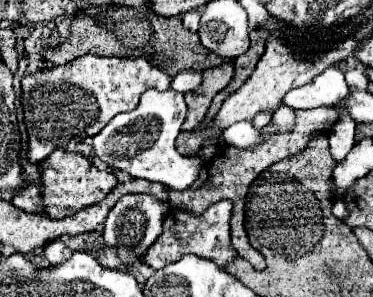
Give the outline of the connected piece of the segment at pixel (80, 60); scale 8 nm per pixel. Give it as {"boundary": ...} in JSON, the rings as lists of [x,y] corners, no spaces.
{"boundary":[[[82,55],[66,65],[58,65],[52,69],[40,69],[22,79],[22,107],[24,107],[24,123],[30,135],[30,153],[28,159],[32,163],[40,163],[54,149],[64,147],[66,143],[84,141],[92,137],[108,125],[108,121],[120,111],[132,111],[138,105],[138,99],[144,91],[156,89],[164,91],[170,85],[170,77],[158,67],[150,65],[144,57],[140,59],[120,59],[120,57],[98,57],[98,55]]]}

